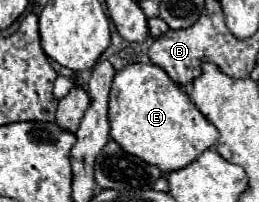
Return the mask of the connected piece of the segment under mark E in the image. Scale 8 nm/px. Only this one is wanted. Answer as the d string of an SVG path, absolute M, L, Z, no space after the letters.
M132 63L116 73L110 91L108 119L110 119L110 137L130 155L140 157L146 163L152 163L154 167L160 167L162 173L186 167L188 163L198 159L202 151L216 145L220 137L218 129L198 111L188 93L176 81L172 81L162 67L154 63Z

